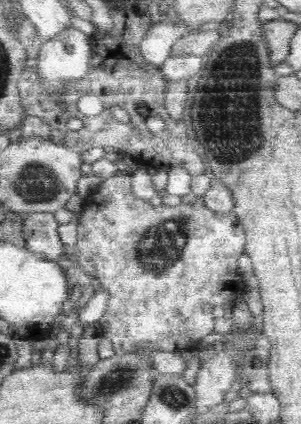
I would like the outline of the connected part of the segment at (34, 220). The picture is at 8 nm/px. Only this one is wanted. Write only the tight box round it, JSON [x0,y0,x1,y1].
[24,212,68,260]

